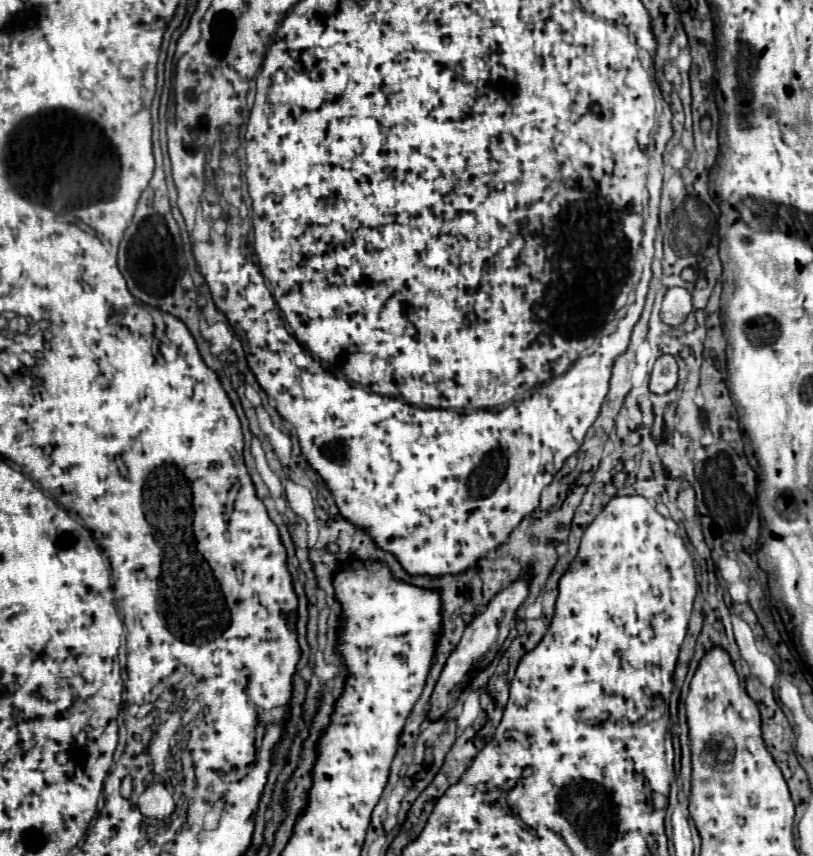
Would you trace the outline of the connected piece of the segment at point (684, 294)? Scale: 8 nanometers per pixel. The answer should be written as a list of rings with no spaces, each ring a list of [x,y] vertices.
[[[670,288],[666,292],[666,296],[664,296],[660,316],[662,316],[664,324],[680,326],[686,320],[686,316],[688,316],[690,310],[692,310],[690,292],[684,290],[684,288]]]

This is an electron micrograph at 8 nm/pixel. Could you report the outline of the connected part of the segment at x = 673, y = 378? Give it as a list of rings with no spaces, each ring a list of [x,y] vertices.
[[[660,356],[654,364],[652,378],[650,378],[650,390],[654,394],[666,394],[676,388],[678,382],[678,364],[674,356]]]

